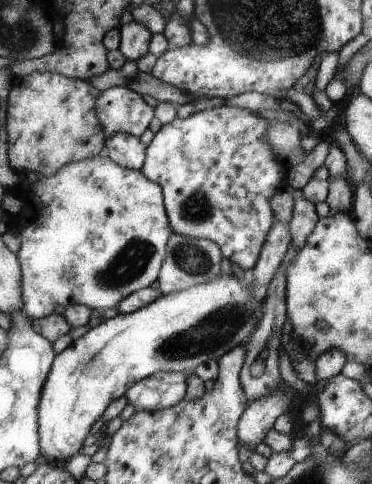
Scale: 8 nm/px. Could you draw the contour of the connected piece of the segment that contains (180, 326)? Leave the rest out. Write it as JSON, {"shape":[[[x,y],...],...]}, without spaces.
{"shape":[[[220,275],[205,284],[195,285],[181,292],[164,294],[154,303],[134,313],[118,313],[113,318],[103,320],[100,325],[61,351],[56,356],[51,374],[44,384],[39,403],[42,455],[54,461],[66,461],[74,457],[82,449],[84,439],[94,433],[111,403],[120,399],[144,378],[156,372],[192,373],[200,363],[210,359],[218,361],[224,354],[235,351],[235,347],[248,341],[252,331],[254,333],[258,329],[266,299],[254,298],[254,285],[249,277],[248,284],[250,287],[246,287],[234,275]]]}

